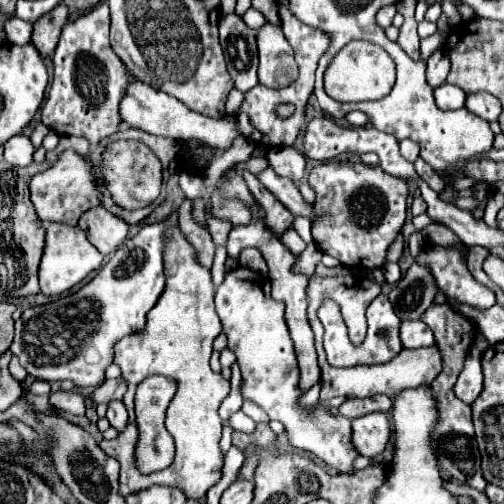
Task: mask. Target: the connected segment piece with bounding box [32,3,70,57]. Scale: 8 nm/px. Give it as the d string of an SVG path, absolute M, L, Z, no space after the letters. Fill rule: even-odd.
M60 3L58 7L54 7L54 11L42 15L42 19L38 19L34 23L32 43L42 53L42 57L48 57L54 53L56 43L60 39L60 31L62 31L64 23L68 21L68 15L70 15L68 7L64 3Z

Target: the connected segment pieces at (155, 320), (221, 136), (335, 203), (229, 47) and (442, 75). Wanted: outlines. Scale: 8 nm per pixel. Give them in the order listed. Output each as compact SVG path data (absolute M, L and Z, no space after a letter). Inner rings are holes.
M180 227L166 229L164 241L164 275L166 287L158 303L148 313L146 327L140 333L128 335L114 345L114 363L120 365L122 377L128 381L128 393L124 405L130 413L128 425L118 433L116 439L102 439L100 447L106 455L114 457L120 463L120 495L128 497L132 493L144 491L152 485L166 485L182 489L186 499L202 501L210 487L222 479L222 421L218 417L218 407L230 393L230 381L220 373L210 369L212 343L222 333L222 323L214 311L214 283L210 269L202 267L196 259L194 247L188 239L182 237ZM150 375L172 377L178 383L178 391L166 411L166 427L176 443L174 463L158 473L142 475L134 465L134 443L136 443L136 423L134 423L134 393L136 381L142 381Z
M132 77L132 83L126 89L126 97L120 103L120 113L122 113L122 121L128 127L136 127L136 129L142 129L142 131L158 135L158 137L180 139L184 143L190 139L198 139L198 141L204 141L206 145L212 145L220 151L226 151L238 135L234 117L226 115L222 119L210 119L206 115L190 111L182 101L174 99L172 95L168 95L164 91L152 89L150 85L138 81L136 77Z
M352 161L320 163L310 171L308 181L316 191L314 203L320 213L312 227L316 245L346 267L368 271L382 267L388 245L396 239L406 221L408 181L382 171L382 167Z
M228 13L220 21L220 43L224 49L226 67L234 79L234 87L246 93L258 85L256 31L250 29L236 13Z
M438 49L430 55L430 59L426 61L428 71L426 71L426 79L432 87L438 87L446 81L446 75L450 71L450 57L444 49Z

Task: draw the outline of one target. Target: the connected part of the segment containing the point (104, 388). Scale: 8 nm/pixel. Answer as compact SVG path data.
M106 379L94 393L94 403L108 403L108 399L122 399L126 393L126 381L120 379Z

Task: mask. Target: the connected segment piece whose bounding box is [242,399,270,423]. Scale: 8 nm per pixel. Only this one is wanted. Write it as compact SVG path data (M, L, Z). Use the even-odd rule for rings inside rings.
M244 399L244 405L242 405L242 411L248 415L248 417L252 417L256 423L268 423L270 419L268 419L268 415L254 403L254 401L250 401L250 399Z

